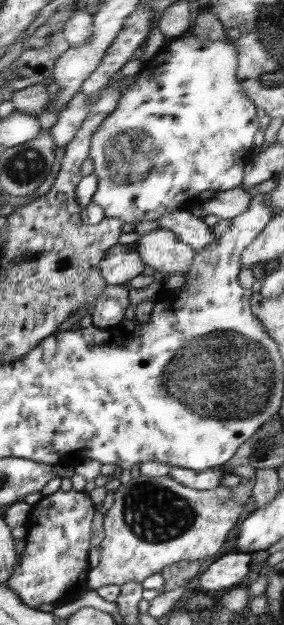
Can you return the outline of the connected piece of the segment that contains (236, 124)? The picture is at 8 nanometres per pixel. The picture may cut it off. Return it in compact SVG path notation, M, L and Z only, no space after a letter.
M193 33L165 43L153 58L142 64L140 72L136 75L135 83L131 89L123 91L118 108L103 121L102 127L94 133L90 145L89 156L93 159L93 175L97 178L97 190L92 201L103 208L104 217L115 217L123 223L132 223L133 225L136 225L138 221L158 221L167 212L171 213L178 209L185 210L185 207L189 207L187 203L195 195L199 195L207 189L227 192L241 186L243 167L252 161L251 149L253 149L253 139L257 139L255 133L259 129L260 119L257 119L255 105L241 88L241 83L236 77L237 69L238 49L235 43L228 39L203 42L203 39L197 38Z

